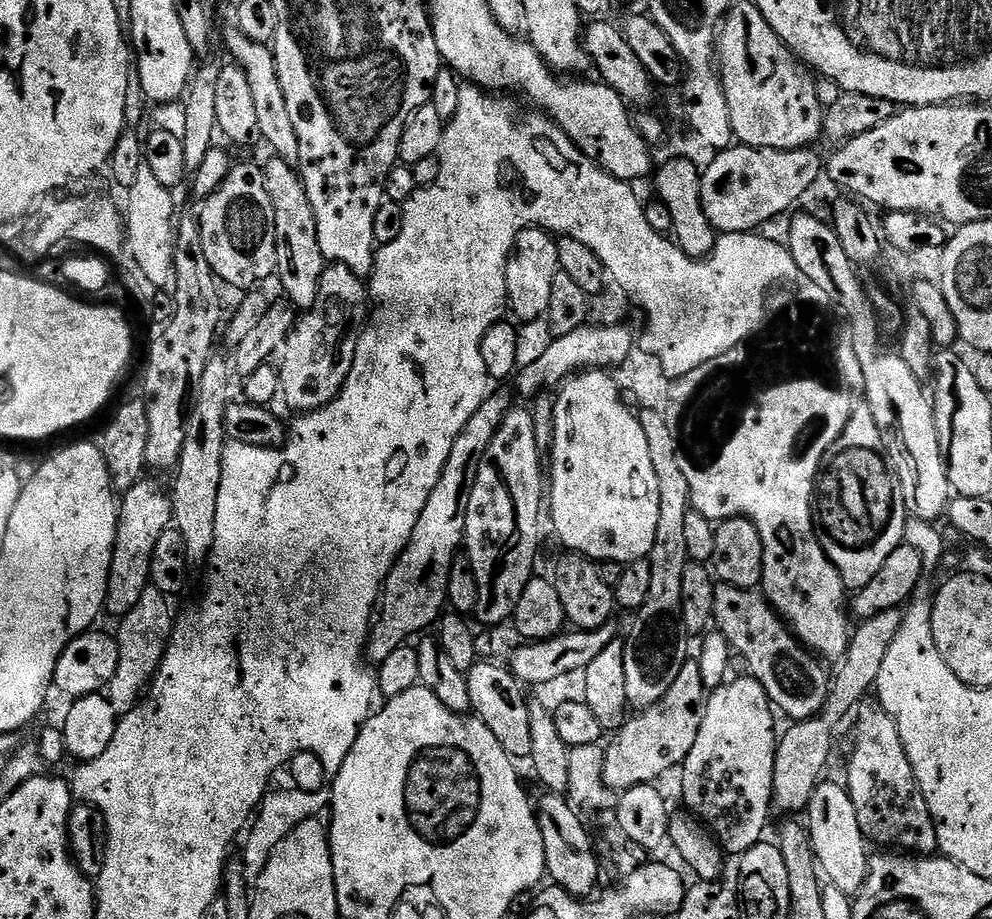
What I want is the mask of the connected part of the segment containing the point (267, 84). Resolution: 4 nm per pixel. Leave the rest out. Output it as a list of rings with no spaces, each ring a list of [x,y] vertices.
[[[234,24],[225,30],[224,42],[231,54],[229,57],[243,69],[250,81],[254,106],[257,107],[261,139],[274,148],[275,152],[273,153],[279,159],[285,160],[293,166],[297,165],[300,160],[298,134],[294,122],[291,121],[290,110],[286,105],[286,96],[277,72],[275,51],[267,44],[250,39],[242,28]]]

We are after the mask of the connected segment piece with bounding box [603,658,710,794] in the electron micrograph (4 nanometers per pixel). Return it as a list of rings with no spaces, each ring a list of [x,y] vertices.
[[[688,659],[682,666],[682,674],[674,678],[674,686],[664,697],[654,706],[633,715],[613,739],[617,740],[607,745],[603,777],[605,787],[622,794],[627,788],[656,782],[666,770],[683,765],[694,746],[694,738],[698,738],[709,695],[710,690],[703,684],[699,659]]]

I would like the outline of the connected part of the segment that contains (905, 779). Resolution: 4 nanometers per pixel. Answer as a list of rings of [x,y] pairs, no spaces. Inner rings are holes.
[[[879,706],[866,709],[856,724],[856,745],[853,746],[852,757],[848,760],[846,787],[854,802],[855,813],[858,814],[858,824],[871,843],[898,846],[900,848],[897,849],[917,855],[935,855],[939,851],[936,823],[921,792],[920,783],[916,781],[916,775],[910,766],[910,758],[904,749],[898,726]]]

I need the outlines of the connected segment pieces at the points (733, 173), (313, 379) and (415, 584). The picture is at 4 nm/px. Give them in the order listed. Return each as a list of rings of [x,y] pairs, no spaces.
[[[733,146],[717,151],[716,156],[709,162],[708,168],[703,169],[700,185],[702,186],[702,208],[706,210],[706,218],[716,227],[717,233],[725,232],[756,232],[763,224],[771,222],[775,216],[783,212],[791,213],[796,203],[816,184],[816,179],[822,176],[822,160],[816,153],[815,147],[791,148],[750,148]]]
[[[329,263],[320,279],[318,298],[312,308],[303,313],[293,333],[288,337],[287,344],[282,349],[284,361],[278,364],[280,387],[282,396],[288,399],[290,407],[296,414],[317,412],[319,408],[326,408],[330,402],[340,397],[341,390],[350,378],[350,370],[354,366],[354,358],[358,354],[360,337],[370,319],[370,292],[365,281],[341,264]]]
[[[489,395],[483,406],[474,414],[474,418],[466,422],[462,434],[458,434],[454,450],[450,450],[446,470],[442,470],[442,478],[438,486],[434,486],[426,502],[426,510],[422,510],[418,526],[414,526],[410,542],[396,559],[396,565],[384,581],[382,607],[367,646],[373,661],[390,658],[394,650],[405,647],[411,641],[408,640],[411,636],[419,637],[423,628],[430,627],[432,623],[433,627],[441,619],[445,611],[443,608],[448,604],[450,570],[457,567],[456,555],[461,555],[462,552],[466,534],[466,514],[470,510],[474,482],[478,478],[480,467],[484,465],[484,456],[488,452],[490,442],[494,442],[494,434],[498,434],[504,416],[509,411],[510,403],[508,404],[506,397]]]

